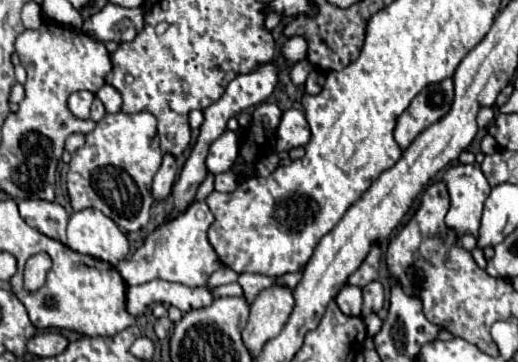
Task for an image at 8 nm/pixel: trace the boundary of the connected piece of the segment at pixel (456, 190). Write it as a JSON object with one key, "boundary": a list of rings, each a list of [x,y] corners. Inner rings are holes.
{"boundary":[[[454,165],[444,173],[444,183],[450,193],[446,225],[456,229],[460,235],[468,231],[478,237],[484,201],[492,189],[480,171],[480,165]]]}

